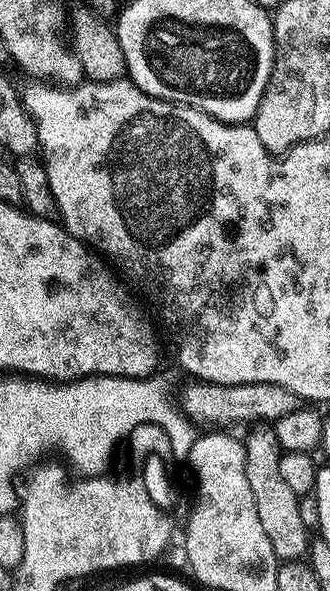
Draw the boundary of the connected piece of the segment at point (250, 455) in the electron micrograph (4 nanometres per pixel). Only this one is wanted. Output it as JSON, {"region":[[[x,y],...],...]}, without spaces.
{"region":[[[255,424],[248,430],[251,431],[247,438],[242,439],[245,448],[245,477],[249,480],[249,489],[253,491],[257,520],[261,520],[261,528],[265,536],[269,536],[269,544],[273,544],[273,552],[280,563],[298,562],[308,553],[309,531],[301,521],[300,495],[291,491],[281,476],[283,451],[277,444],[274,425]]]}

